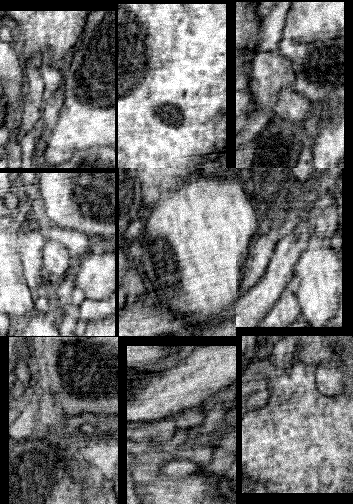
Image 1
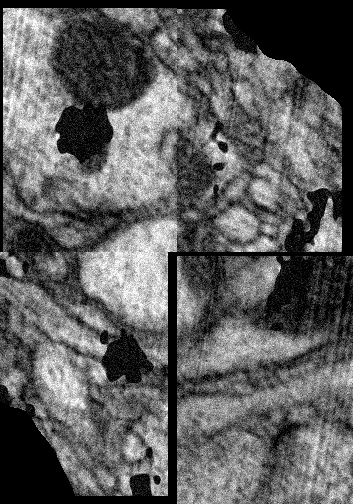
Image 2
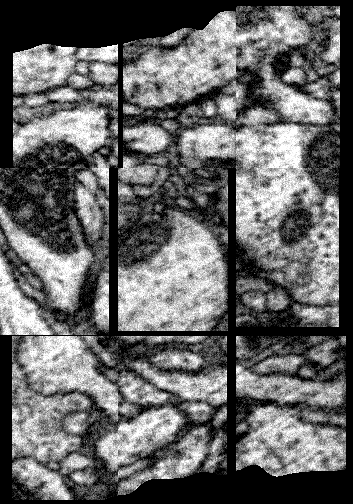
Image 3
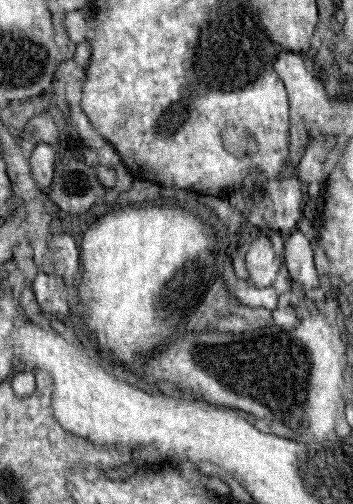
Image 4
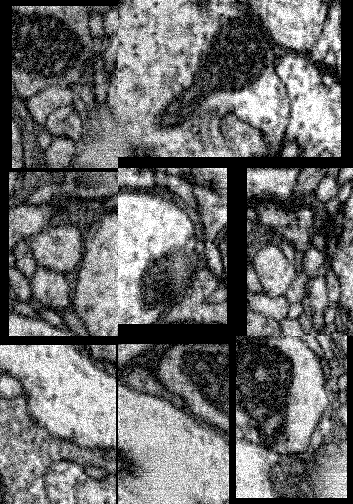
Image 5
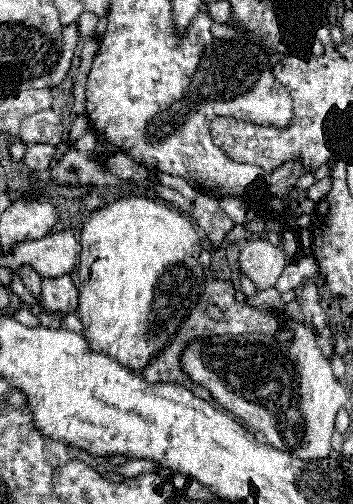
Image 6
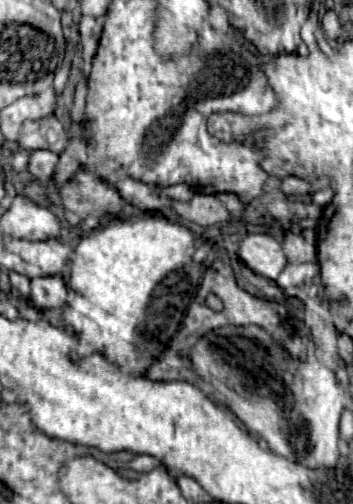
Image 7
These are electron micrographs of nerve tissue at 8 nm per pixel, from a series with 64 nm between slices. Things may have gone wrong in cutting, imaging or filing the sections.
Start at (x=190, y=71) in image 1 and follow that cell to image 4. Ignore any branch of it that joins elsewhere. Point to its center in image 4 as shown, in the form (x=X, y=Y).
(x=175, y=63)

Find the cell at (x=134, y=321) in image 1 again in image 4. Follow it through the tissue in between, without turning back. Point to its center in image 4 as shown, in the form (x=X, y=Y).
(x=230, y=324)

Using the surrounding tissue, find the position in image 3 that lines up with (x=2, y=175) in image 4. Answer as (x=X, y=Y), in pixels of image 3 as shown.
(x=278, y=407)

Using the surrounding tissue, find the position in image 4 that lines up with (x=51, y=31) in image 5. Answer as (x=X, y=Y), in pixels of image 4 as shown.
(x=15, y=41)

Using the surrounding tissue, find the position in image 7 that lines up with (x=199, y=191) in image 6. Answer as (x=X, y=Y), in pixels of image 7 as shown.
(x=195, y=192)

